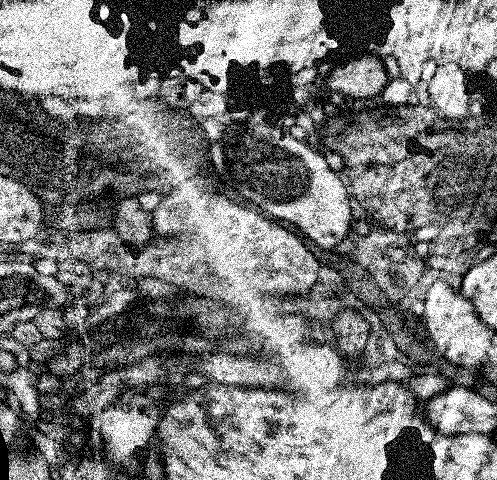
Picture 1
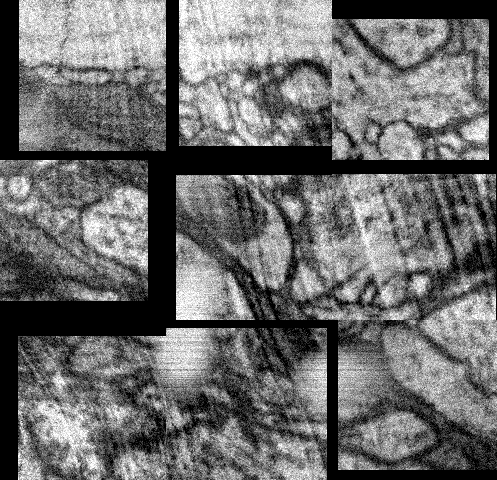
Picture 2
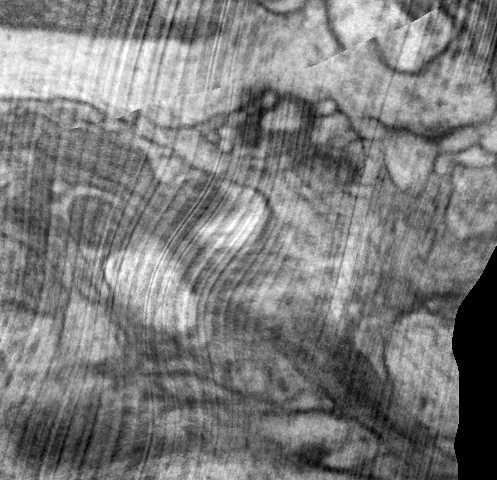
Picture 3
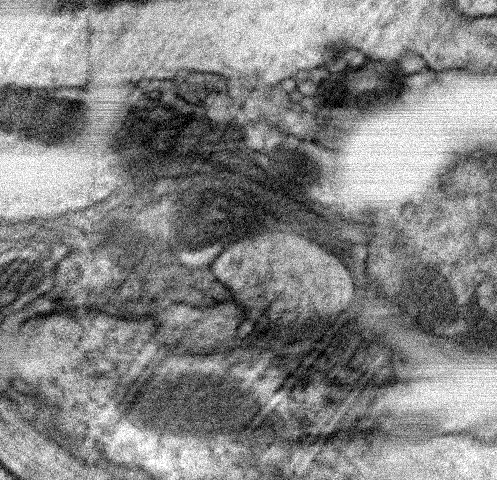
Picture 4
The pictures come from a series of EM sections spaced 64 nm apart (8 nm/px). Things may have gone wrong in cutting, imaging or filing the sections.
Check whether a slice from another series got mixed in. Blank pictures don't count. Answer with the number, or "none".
none

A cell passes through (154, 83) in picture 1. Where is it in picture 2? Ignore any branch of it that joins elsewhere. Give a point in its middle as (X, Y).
(135, 78)

